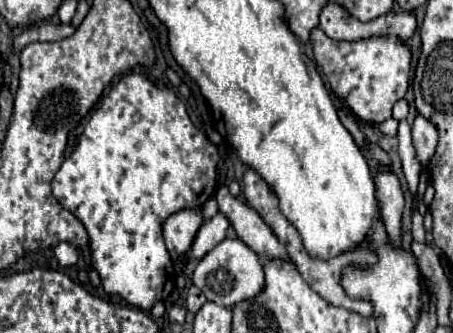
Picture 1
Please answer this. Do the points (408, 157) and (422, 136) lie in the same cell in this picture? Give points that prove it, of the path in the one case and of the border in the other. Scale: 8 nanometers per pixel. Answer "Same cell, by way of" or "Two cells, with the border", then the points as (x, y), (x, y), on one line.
Two cells, with the border (412, 126), (412, 141), (417, 153), (417, 158), (420, 162), (420, 167), (422, 168)

